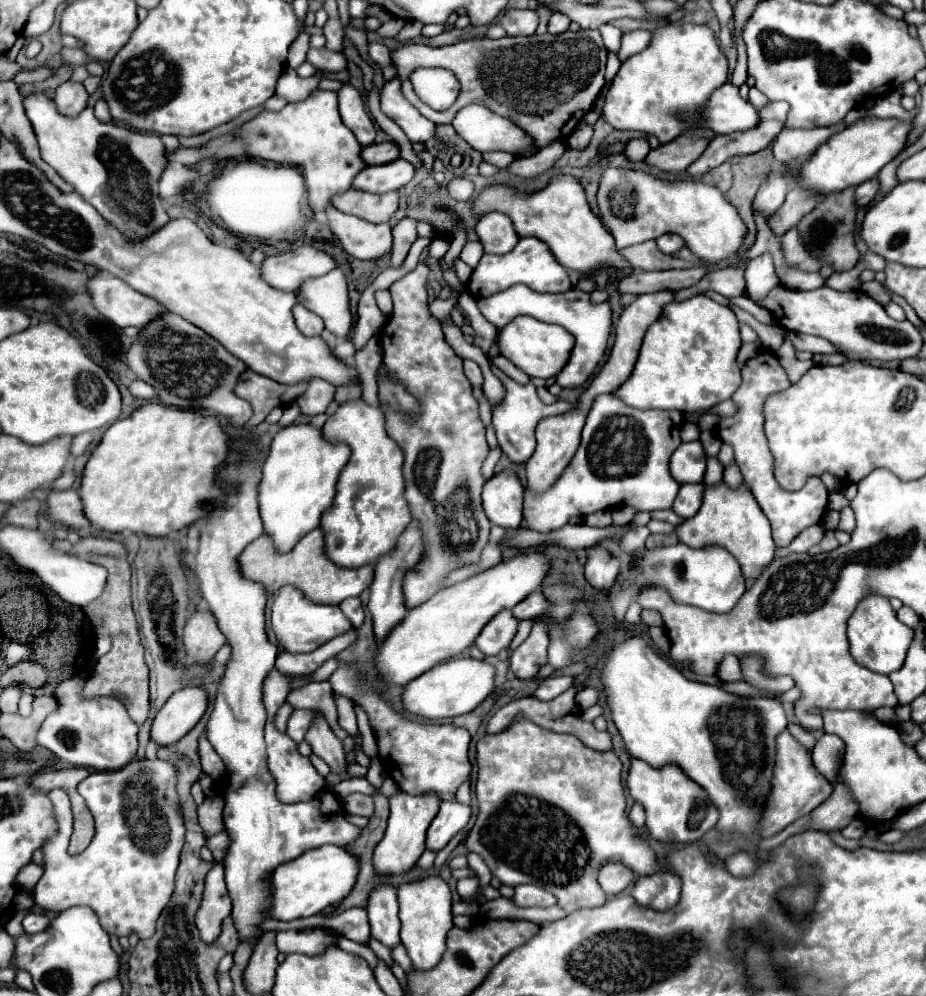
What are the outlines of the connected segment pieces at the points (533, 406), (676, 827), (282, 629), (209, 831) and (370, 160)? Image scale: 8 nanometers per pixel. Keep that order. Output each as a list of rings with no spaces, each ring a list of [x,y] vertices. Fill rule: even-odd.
[[[490,364],[490,370],[494,372],[494,376],[498,376],[498,380],[504,384],[504,398],[500,404],[492,404],[492,424],[494,424],[494,430],[496,430],[496,438],[498,438],[498,444],[502,448],[502,452],[514,462],[514,464],[524,464],[532,454],[534,454],[534,448],[536,448],[536,438],[534,438],[534,432],[536,432],[536,426],[540,420],[548,418],[548,416],[556,416],[556,414],[564,414],[568,410],[574,408],[574,404],[570,402],[564,402],[564,400],[558,400],[550,406],[542,404],[538,394],[536,394],[536,388],[532,382],[528,382],[526,386],[514,382],[512,378],[508,378],[502,370],[498,370],[494,364]]]
[[[632,758],[626,776],[626,786],[630,796],[646,810],[646,828],[650,836],[664,844],[696,842],[720,818],[720,812],[716,804],[708,798],[706,790],[694,780],[690,780],[676,764],[652,768],[648,762]]]
[[[286,586],[274,596],[272,628],[274,628],[274,634],[276,634],[278,642],[282,644],[282,648],[286,648],[292,654],[300,654],[300,652],[312,652],[320,644],[348,632],[352,628],[352,624],[344,616],[344,612],[340,612],[338,606],[314,604],[314,602],[306,600],[304,596],[300,596],[298,588]]]
[[[214,794],[214,798],[206,798],[202,806],[198,806],[198,822],[206,838],[224,830],[222,824],[222,796]]]
[[[384,142],[384,144],[370,144],[370,146],[364,146],[360,150],[360,158],[364,160],[364,164],[384,164],[384,162],[390,162],[390,160],[396,160],[398,158],[398,144],[394,142]]]

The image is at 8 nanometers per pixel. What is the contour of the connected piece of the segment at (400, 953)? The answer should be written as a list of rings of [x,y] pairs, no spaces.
[[[402,943],[398,944],[392,951],[392,957],[395,962],[400,964],[401,968],[405,972],[411,972],[413,965],[412,962],[407,954],[407,951]]]

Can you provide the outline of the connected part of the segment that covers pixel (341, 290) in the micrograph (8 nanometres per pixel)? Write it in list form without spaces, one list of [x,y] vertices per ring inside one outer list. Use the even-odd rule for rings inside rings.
[[[334,268],[326,276],[306,280],[300,286],[298,302],[324,320],[326,330],[338,338],[346,338],[352,328],[350,296],[346,278],[340,268]]]

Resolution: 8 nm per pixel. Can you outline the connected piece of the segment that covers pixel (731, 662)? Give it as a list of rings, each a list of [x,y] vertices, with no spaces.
[[[726,655],[719,667],[719,677],[724,682],[742,681],[739,660],[734,655]]]

